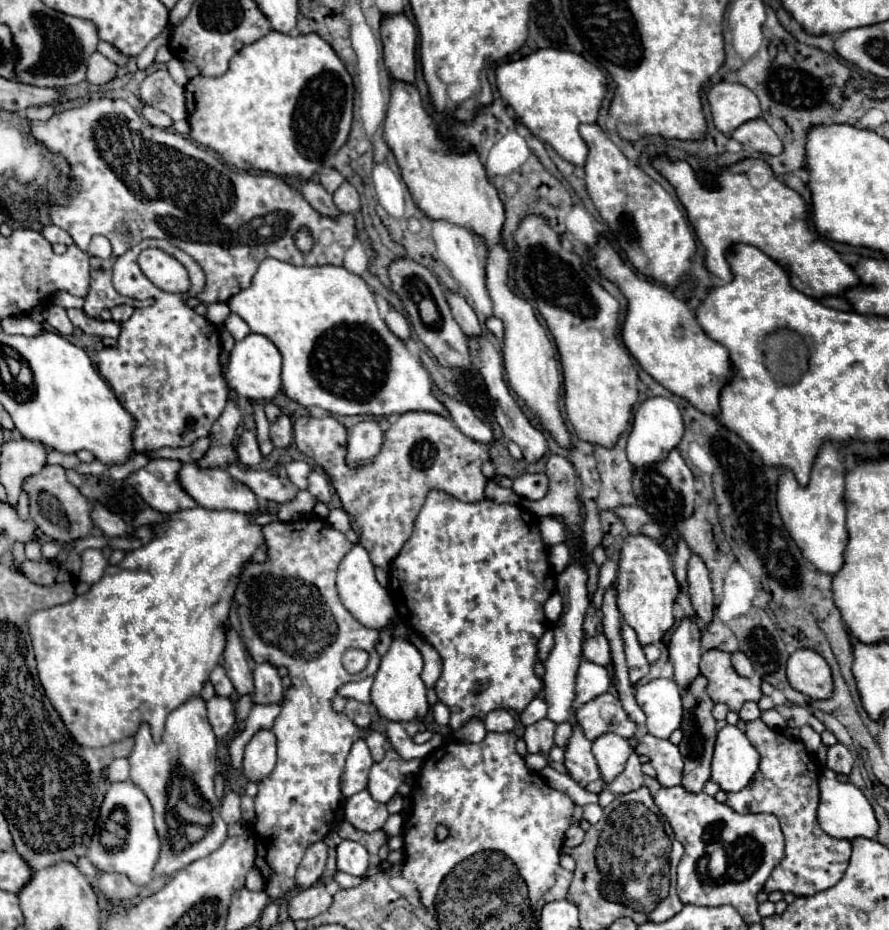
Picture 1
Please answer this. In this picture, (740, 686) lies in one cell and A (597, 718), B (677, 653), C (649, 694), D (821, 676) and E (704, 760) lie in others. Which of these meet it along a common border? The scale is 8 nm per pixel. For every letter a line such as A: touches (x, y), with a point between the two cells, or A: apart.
A: apart
B: touches (699, 663)
C: apart
D: apart
E: touches (706, 688)

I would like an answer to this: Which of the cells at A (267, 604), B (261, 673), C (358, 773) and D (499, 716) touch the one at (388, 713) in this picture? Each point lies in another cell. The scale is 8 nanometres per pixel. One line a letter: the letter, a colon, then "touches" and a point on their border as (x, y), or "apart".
A: touches (378, 666)
B: apart
C: apart
D: apart

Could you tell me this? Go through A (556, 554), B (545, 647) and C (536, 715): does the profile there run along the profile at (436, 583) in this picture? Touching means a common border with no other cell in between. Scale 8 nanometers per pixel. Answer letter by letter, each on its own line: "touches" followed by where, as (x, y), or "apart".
A: touches (549, 562)
B: touches (539, 640)
C: touches (528, 704)

